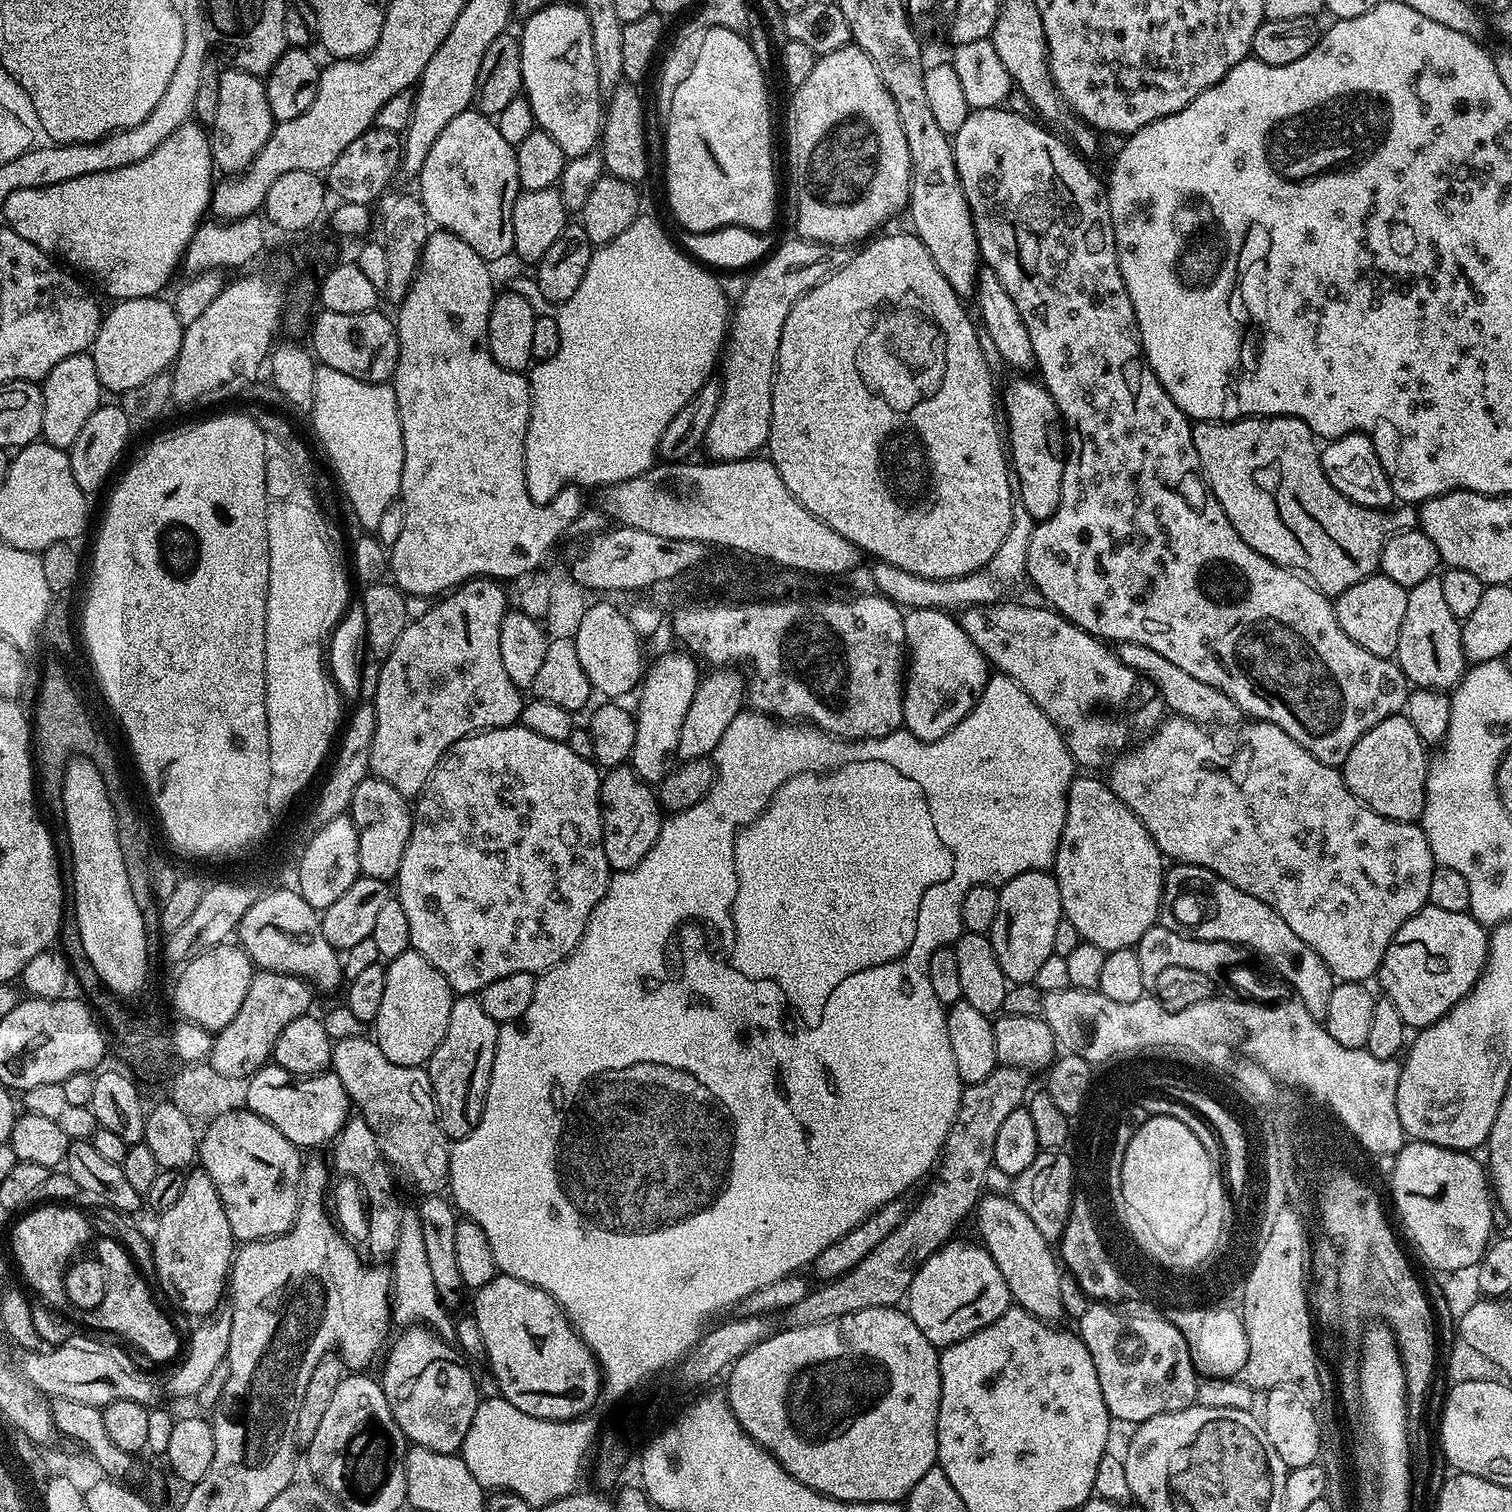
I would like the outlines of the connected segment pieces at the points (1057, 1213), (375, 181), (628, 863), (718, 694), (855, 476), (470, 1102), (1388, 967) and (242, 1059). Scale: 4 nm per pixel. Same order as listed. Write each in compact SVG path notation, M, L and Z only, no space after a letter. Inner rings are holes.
M1041 1150L1036 1153L1034 1162L1022 1170L1012 1181L1010 1195L1012 1201L1034 1222L1038 1234L1050 1242L1059 1241L1061 1234L1066 1230L1068 1215L1072 1209L1072 1194L1074 1183L1074 1160L1066 1153L1050 1153Z
M375 126L370 127L334 162L328 167L326 173L326 188L329 193L332 192L343 202L358 202L359 204L375 205L375 200L383 194L391 180L392 175L398 172L400 168L400 157L402 155L402 140L399 135L390 130L382 130Z
M631 766L607 769L600 782L600 813L602 814L602 846L606 850L609 869L612 872L625 872L638 866L638 862L642 862L642 858L650 854L654 842L660 837L662 809L653 785L647 784Z
M714 670L711 671L714 672L710 676L705 675L703 679L700 681L700 685L696 688L696 693L694 694L694 698L690 702L690 710L686 710L686 718L684 721L682 721L682 734L678 738L678 750L676 751L677 757L681 761L685 760L702 760L708 757L711 757L712 751L716 749L718 746L718 742L722 742L722 734L726 734L726 729L730 727L730 722L734 722L734 718L738 713L742 711L742 709L745 707L746 704L746 680L745 677L742 675L739 676L739 671L736 670Z
M908 230L892 232L889 236L884 235L877 235L871 242L865 243L859 249L861 252L857 256L855 253L849 259L848 264L842 266L842 270L838 270L833 276L827 276L821 284L814 286L801 300L794 302L790 314L786 314L786 326L782 326L782 342L778 342L776 377L772 383L772 417L770 418L770 434L766 445L766 456L778 470L778 474L782 474L782 482L786 482L786 490L790 490L790 494L794 494L794 498L798 498L798 502L802 502L802 506L806 506L806 510L810 510L810 514L814 514L814 518L818 518L826 526L830 526L830 530L842 534L842 538L849 540L854 547L860 549L861 553L868 555L869 552L870 555L876 556L872 558L875 558L879 563L898 566L915 576L930 578L931 580L953 580L954 578L969 576L971 572L979 572L981 568L985 568L994 558L994 554L998 554L998 546L1002 546L1002 542L1012 525L1014 498L1010 494L1010 460L1006 455L1006 444L1002 439L1001 425L1000 428L996 425L998 396L997 393L996 396L992 393L992 376L988 373L988 360L984 357L983 350L980 349L980 340L976 337L976 328L972 325L967 310L964 309L965 301L956 295L956 292L950 286L950 282L946 282L946 278L942 278L938 266L934 266L934 258L930 258L930 250L926 250L926 246L922 246L922 242L916 235Z
M460 994L453 999L446 1034L426 1065L440 1128L449 1141L469 1136L482 1118L499 1033L500 1025L490 1018L490 1014L486 1014L486 1010L482 1010L475 995Z
M1425 906L1418 914L1411 916L1394 934L1390 946L1380 963L1378 981L1383 995L1402 1014L1402 1022L1409 1029L1428 1028L1447 1014L1465 994L1478 982L1488 961L1489 933L1468 912L1438 910Z
M257 971L250 982L250 990L246 990L246 998L242 998L242 1007L238 1010L238 1014L234 1014L234 1019L222 1031L215 1033L210 1057L213 1070L236 1079L245 1079L254 1075L259 1068L263 1068L272 1060L272 1051L278 1042L278 1034L282 1034L282 1030L286 1030L286 1026L290 1026L294 1018L309 1015L311 1008L308 1007L312 1004L312 996L314 997L312 985L299 976Z

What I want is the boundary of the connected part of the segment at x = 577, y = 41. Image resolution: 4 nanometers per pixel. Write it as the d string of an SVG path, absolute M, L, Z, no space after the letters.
M549 2L545 8L540 8L531 13L525 20L528 21L525 22L524 29L518 32L520 53L522 54L522 92L536 119L536 128L541 132L550 134L550 138L554 138L554 142L558 142L558 146L562 146L565 157L581 156L593 151L602 140L602 102L600 106L602 93L598 86L598 66L594 66L594 38L590 38L590 18L586 16L579 3L556 4L556 2Z

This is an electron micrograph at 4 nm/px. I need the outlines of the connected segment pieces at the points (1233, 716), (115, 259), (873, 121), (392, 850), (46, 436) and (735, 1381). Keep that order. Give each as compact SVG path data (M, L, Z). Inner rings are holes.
M1142 642L1117 643L1114 648L1116 657L1126 666L1144 676L1157 688L1159 699L1169 713L1185 716L1195 724L1213 726L1212 724L1232 724L1242 716L1240 707L1222 690L1214 690L1214 686L1206 686L1206 682L1201 682L1199 678L1186 674L1186 670L1181 670L1174 662L1169 662L1167 658L1162 658L1162 654L1157 654L1155 650L1150 650L1150 646L1142 646Z
M189 122L178 126L178 130L174 130L174 134L170 134L170 138L166 138L166 142L162 142L152 153L146 154L146 158L142 158L142 162L134 162L105 172L82 174L82 178L70 178L66 182L58 182L54 186L46 186L45 188L14 190L14 194L10 194L10 198L6 198L6 202L2 205L2 212L4 212L2 220L14 230L14 234L22 234L22 238L26 238L26 242L34 242L34 246L38 246L49 256L59 258L65 265L71 266L73 269L81 268L82 271L89 272L113 296L111 298L113 301L156 296L163 293L160 291L167 286L168 279L176 272L176 267L178 269L181 267L188 243L209 211L214 187L212 176L214 177L214 165L212 163L212 141L209 133L199 123Z
M851 42L845 48L823 53L806 82L791 94L788 176L796 191L795 235L819 244L859 245L879 233L883 229L880 227L895 212L903 213L908 206L912 159L906 146L906 134L902 134L902 122L898 122L898 106L894 106L894 98L890 98L890 90L886 90L874 62Z
M369 775L368 779L358 782L358 790L354 790L350 815L356 831L361 873L370 878L395 881L398 866L402 866L402 854L406 852L406 842L410 842L412 808L409 797L398 794L390 782Z
M88 352L70 354L70 358L58 362L58 366L54 366L54 370L44 377L42 391L44 405L40 435L43 443L71 450L74 442L78 442L78 434L82 434L82 426L86 426L90 414L94 414L94 410L98 410L102 403L102 389L94 358Z
M899 1307L894 1308L871 1308L870 1310L858 1310L854 1314L846 1314L842 1318L834 1318L827 1320L821 1324L811 1324L805 1328L784 1328L783 1330L773 1331L762 1342L755 1344L750 1350L746 1350L746 1354L742 1354L742 1358L734 1361L730 1371L727 1373L728 1392L726 1391L726 1399L730 1410L734 1414L734 1418L739 1422L741 1430L748 1433L749 1438L760 1444L770 1453L773 1458L786 1469L794 1478L798 1478L798 1482L802 1482L802 1486L810 1486L810 1490L814 1490L823 1496L829 1496L835 1500L845 1500L851 1504L869 1504L870 1502L900 1502L908 1495L908 1491L918 1482L918 1478L922 1478L922 1474L926 1474L926 1470L937 1467L936 1463L936 1431L938 1430L938 1406L940 1405L940 1352L935 1344L930 1343L926 1338L926 1334L922 1334L922 1330L918 1330L918 1326L914 1326L912 1319L908 1317L907 1311L901 1310Z

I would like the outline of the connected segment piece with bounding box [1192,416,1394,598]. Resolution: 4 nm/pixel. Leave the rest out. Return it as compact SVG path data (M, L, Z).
M1254 416L1239 419L1234 421L1233 424L1228 424L1229 422L1193 423L1192 437L1194 438L1194 450L1198 450L1202 475L1207 480L1214 498L1222 506L1226 518L1230 518L1234 530L1238 530L1242 542L1246 542L1246 546L1250 546L1270 562L1303 574L1329 598L1341 596L1346 590L1350 590L1350 586L1358 586L1358 582L1362 582L1367 576L1377 575L1384 541L1388 539L1394 528L1394 525L1388 521L1387 515L1389 513L1378 508L1367 508L1364 505L1355 504L1354 501L1348 500L1331 485L1321 464L1321 449L1318 447L1317 437L1313 436L1310 426L1306 426L1306 422L1302 422L1297 416Z

